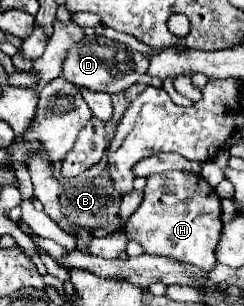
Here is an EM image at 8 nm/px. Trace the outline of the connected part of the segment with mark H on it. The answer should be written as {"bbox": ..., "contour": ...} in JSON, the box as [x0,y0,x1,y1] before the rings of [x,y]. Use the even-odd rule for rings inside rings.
{"bbox":[123,171,223,271],"contour":[[[183,171],[149,175],[143,203],[131,219],[127,219],[123,229],[127,237],[137,241],[149,255],[171,257],[203,271],[211,271],[215,267],[215,245],[223,229],[221,201],[201,175]]]}

